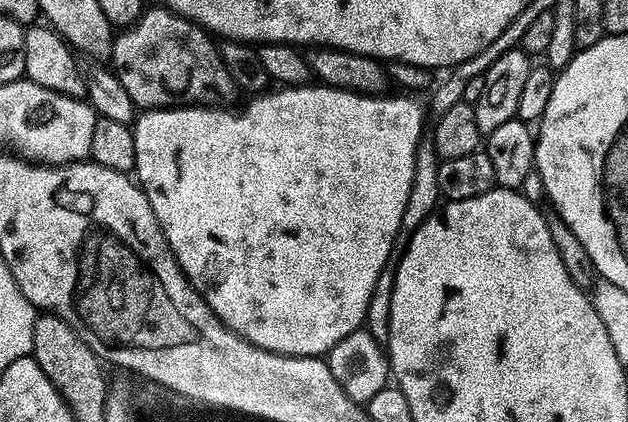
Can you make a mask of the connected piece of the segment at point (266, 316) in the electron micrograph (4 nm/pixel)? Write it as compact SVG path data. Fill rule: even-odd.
M305 84L303 86L269 88L249 97L252 99L241 110L223 110L223 105L220 104L185 104L183 106L166 106L155 110L141 109L137 113L131 125L132 135L134 136L134 156L136 157L135 181L143 190L146 200L150 200L150 208L154 208L154 216L158 220L158 224L162 228L162 232L166 236L182 272L190 280L192 287L206 300L208 307L224 321L224 325L230 327L240 337L245 338L247 342L253 342L258 348L269 350L275 354L292 354L295 358L315 358L327 355L328 351L334 348L334 344L338 344L338 340L350 336L350 332L361 329L365 325L370 296L378 284L378 276L382 272L382 268L389 265L390 259L393 257L392 245L396 242L396 234L401 233L402 216L406 209L406 202L409 199L411 181L414 180L415 150L418 148L421 138L425 137L426 134L426 130L424 130L426 110L423 105L420 107L420 102L416 99L419 97L409 96L404 92L396 92L400 94L388 93L360 94L356 90L339 90L333 86L323 84Z

